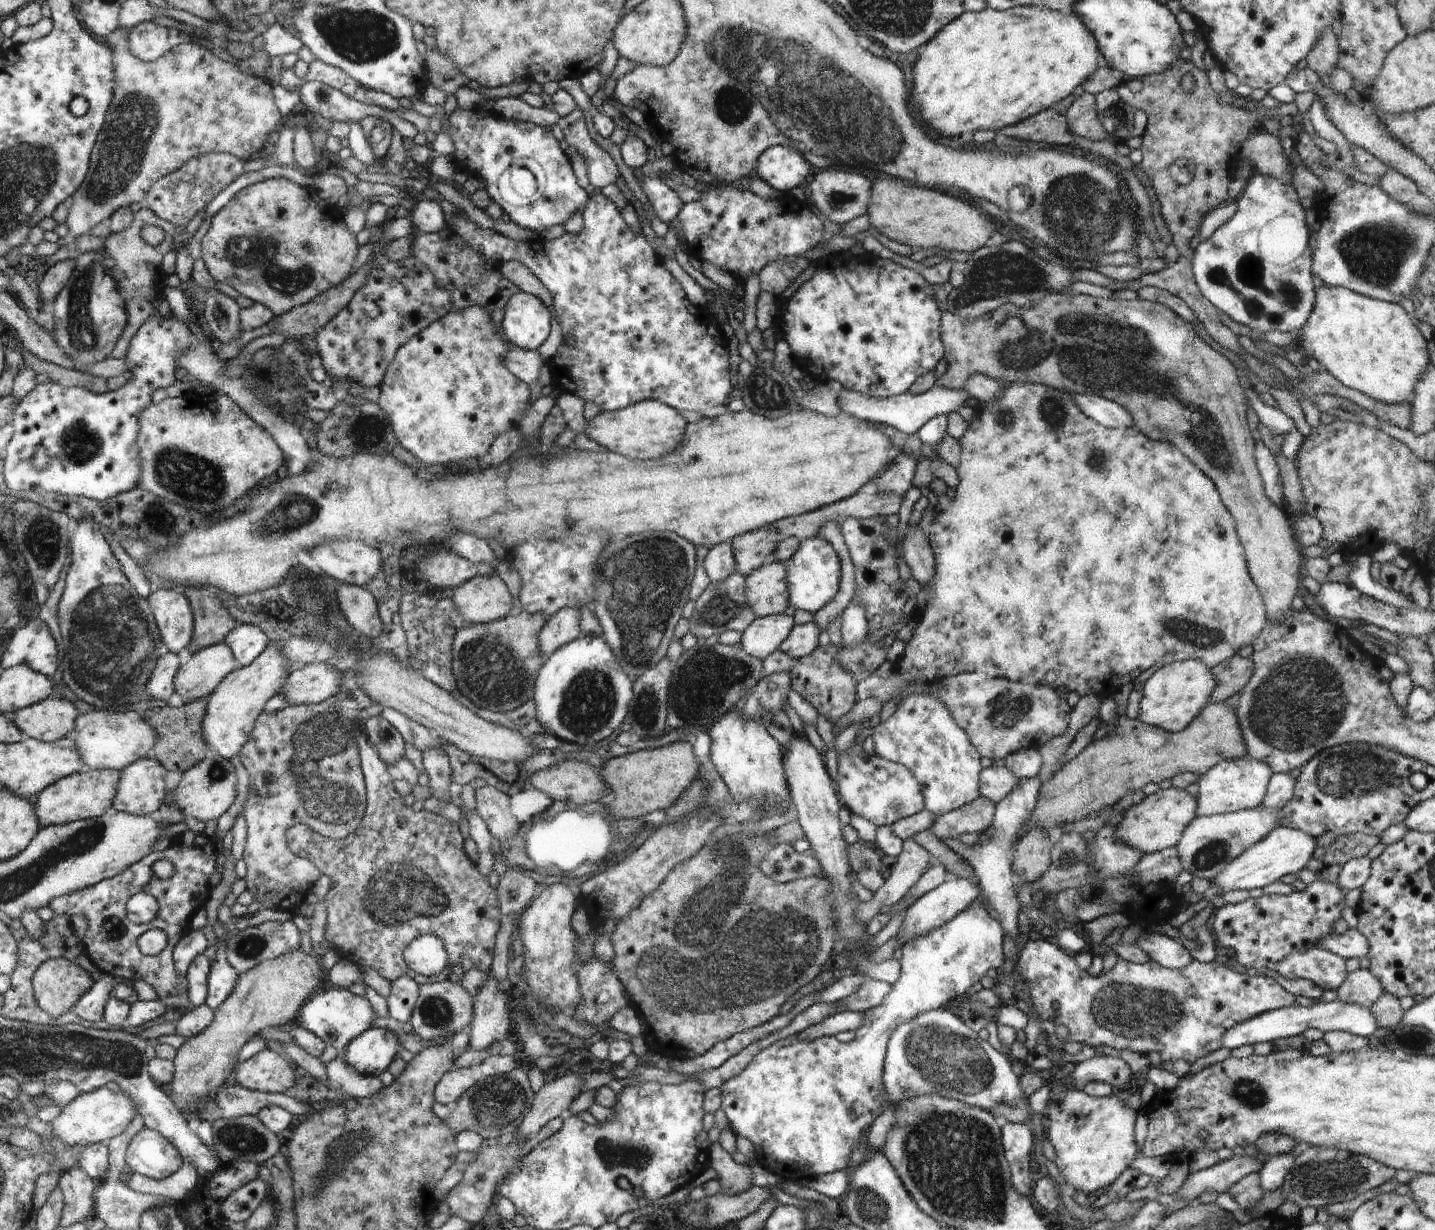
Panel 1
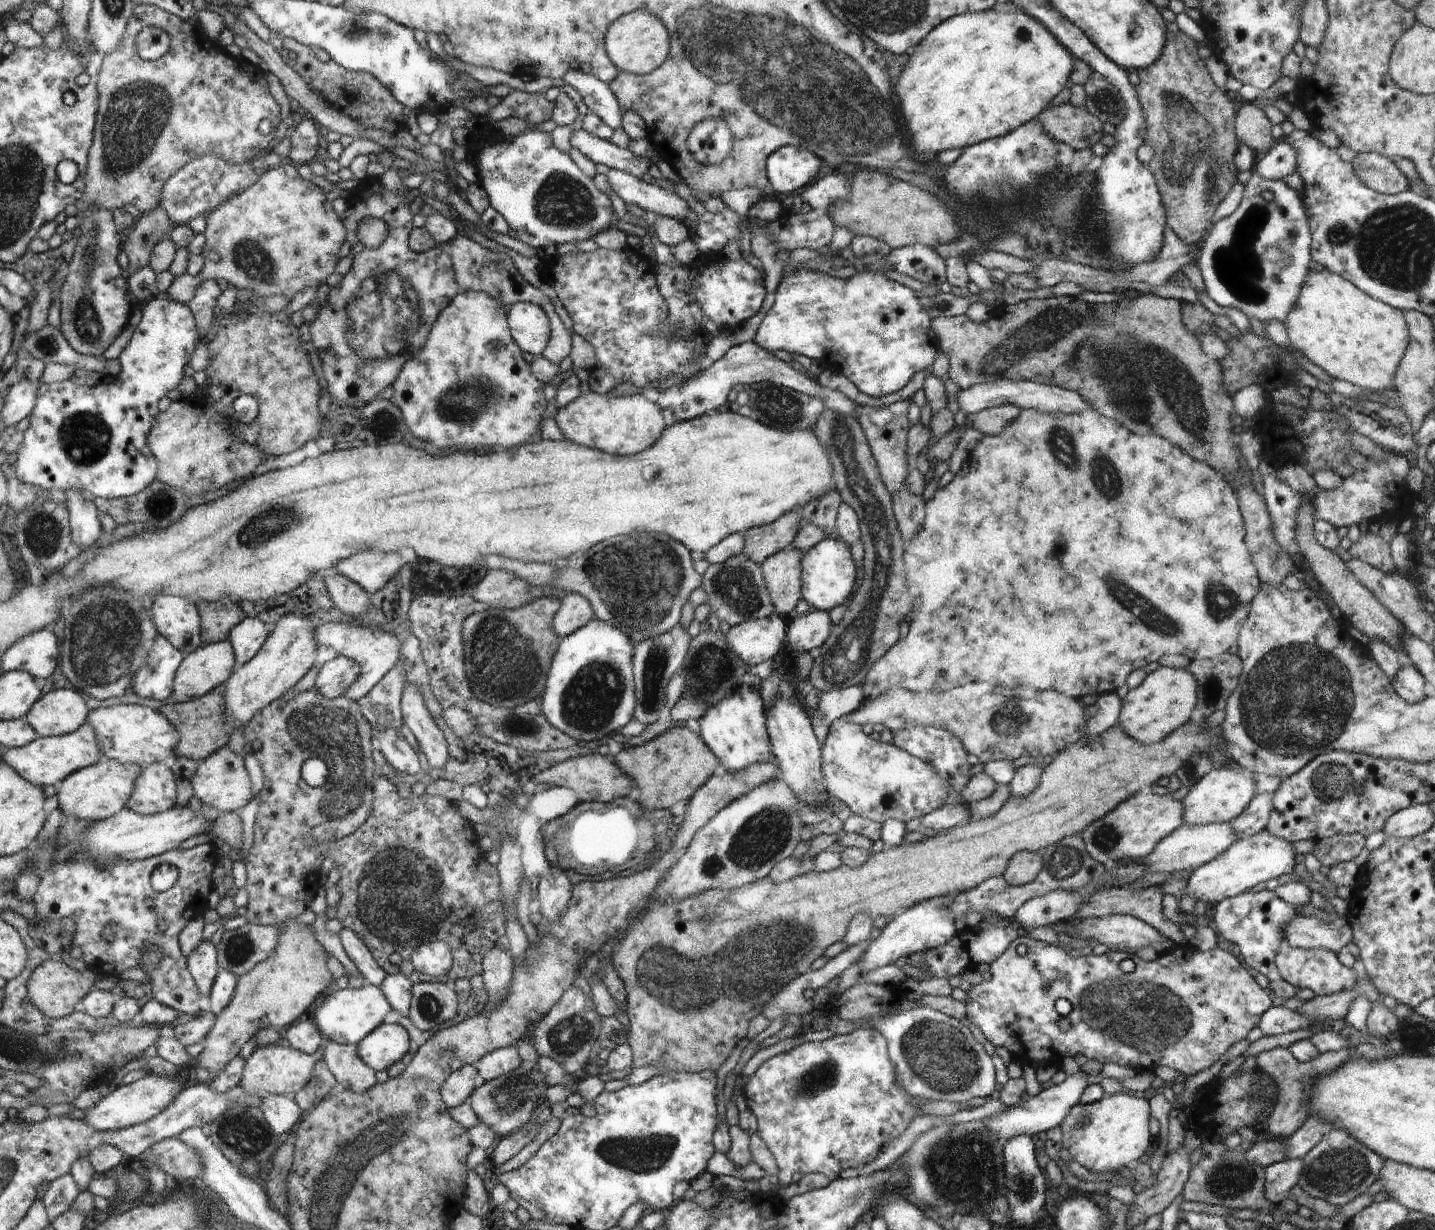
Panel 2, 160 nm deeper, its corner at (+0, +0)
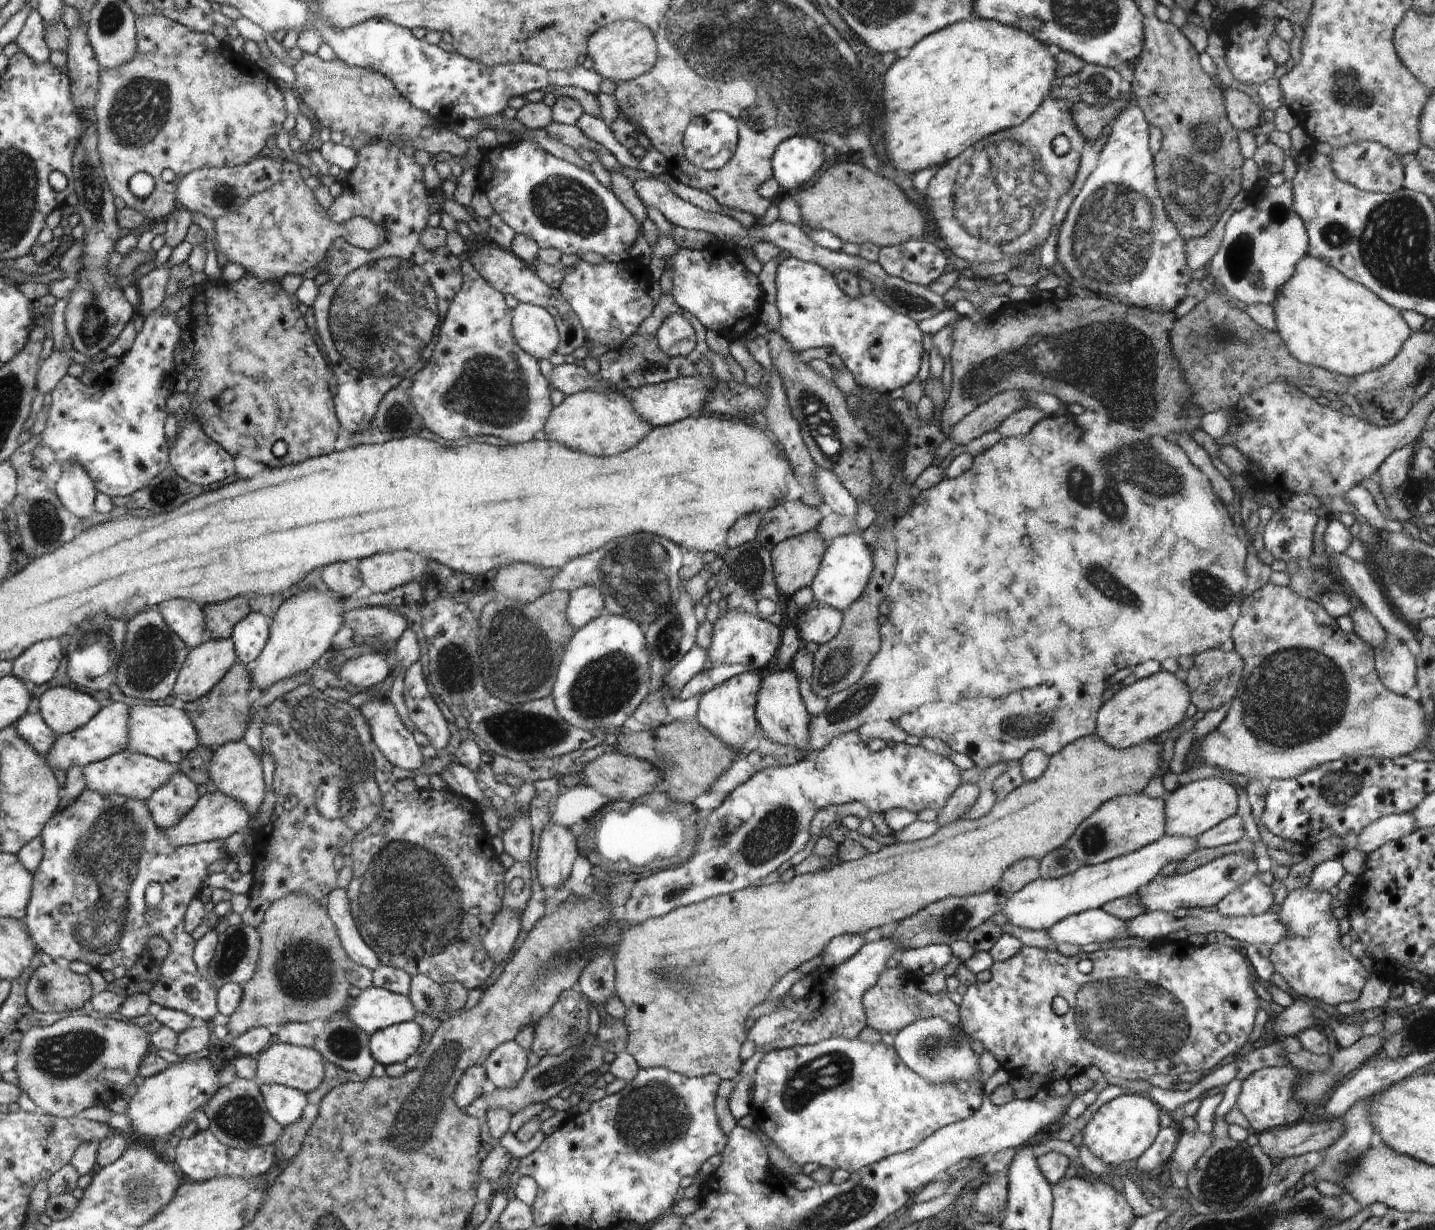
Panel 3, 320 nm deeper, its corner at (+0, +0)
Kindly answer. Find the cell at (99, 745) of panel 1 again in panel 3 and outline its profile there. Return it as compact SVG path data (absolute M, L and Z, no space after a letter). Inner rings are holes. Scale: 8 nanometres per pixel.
M144 704L133 707L131 751L144 753L171 763L179 763L186 754L193 752L200 742L200 732L197 732L196 724L182 707L160 706L160 704Z

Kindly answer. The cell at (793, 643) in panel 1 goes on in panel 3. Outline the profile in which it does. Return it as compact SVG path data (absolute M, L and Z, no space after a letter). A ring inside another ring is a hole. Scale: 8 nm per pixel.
M813 604L800 612L796 626L803 644L824 644L832 640L843 623L843 611L825 604Z

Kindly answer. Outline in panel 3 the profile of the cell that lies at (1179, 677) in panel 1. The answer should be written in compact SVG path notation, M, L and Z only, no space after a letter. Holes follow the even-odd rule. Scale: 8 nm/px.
M1160 670L1152 676L1136 679L1133 684L1121 688L1103 703L1097 714L1096 734L1107 745L1117 749L1154 741L1183 722L1186 708L1190 704L1187 683L1179 680L1174 673Z

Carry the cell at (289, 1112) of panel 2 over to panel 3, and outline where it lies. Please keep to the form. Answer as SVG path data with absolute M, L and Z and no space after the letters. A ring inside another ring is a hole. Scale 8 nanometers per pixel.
M261 1083L261 1095L267 1111L283 1127L295 1123L308 1103L308 1094L278 1083Z

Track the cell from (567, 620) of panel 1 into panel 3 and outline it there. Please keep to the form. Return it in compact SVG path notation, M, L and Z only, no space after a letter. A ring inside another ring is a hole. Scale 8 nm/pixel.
M584 585L572 592L570 604L567 608L567 616L569 623L576 630L608 612L602 595L599 588L592 585Z

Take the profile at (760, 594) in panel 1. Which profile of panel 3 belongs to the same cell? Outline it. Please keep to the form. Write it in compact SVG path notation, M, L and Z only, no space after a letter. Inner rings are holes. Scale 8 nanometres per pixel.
M816 532L796 535L771 550L775 583L783 601L812 584L827 550L828 543Z

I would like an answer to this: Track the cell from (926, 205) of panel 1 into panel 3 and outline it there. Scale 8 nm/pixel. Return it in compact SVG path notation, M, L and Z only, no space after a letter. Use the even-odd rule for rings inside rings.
M836 162L813 186L803 188L792 198L797 198L799 220L804 227L829 230L843 242L889 247L908 239L920 239L924 232L924 218L916 204L908 202L894 182L860 164Z

